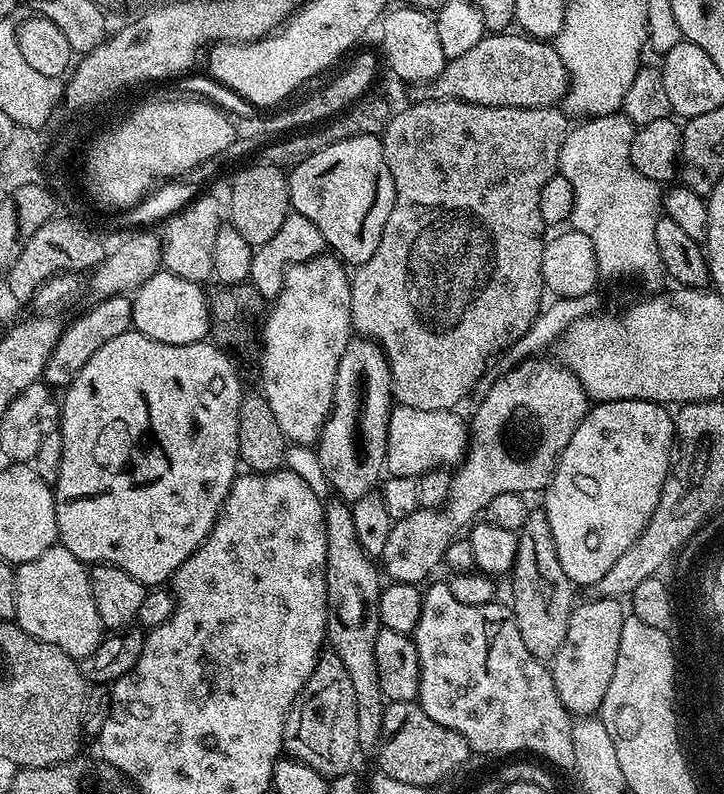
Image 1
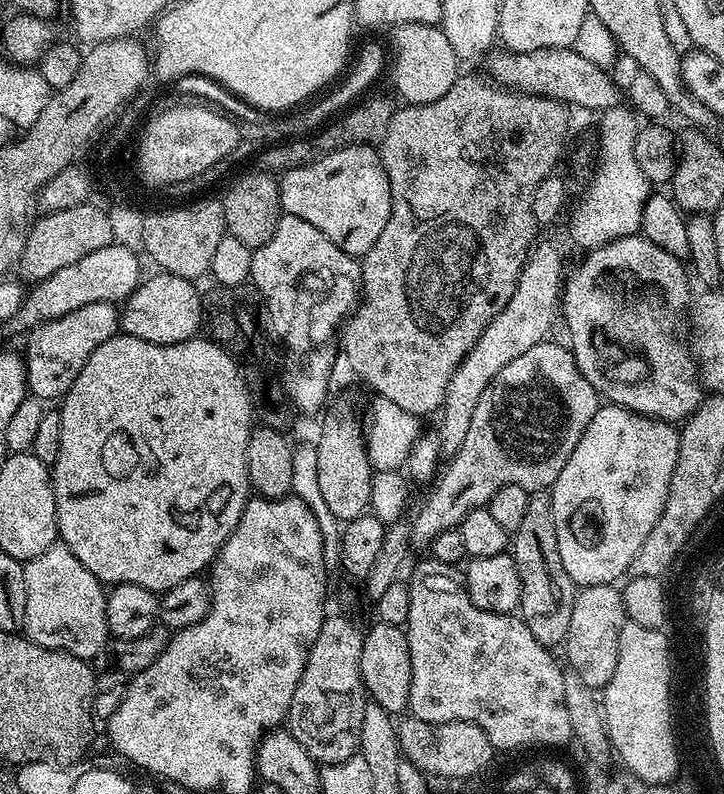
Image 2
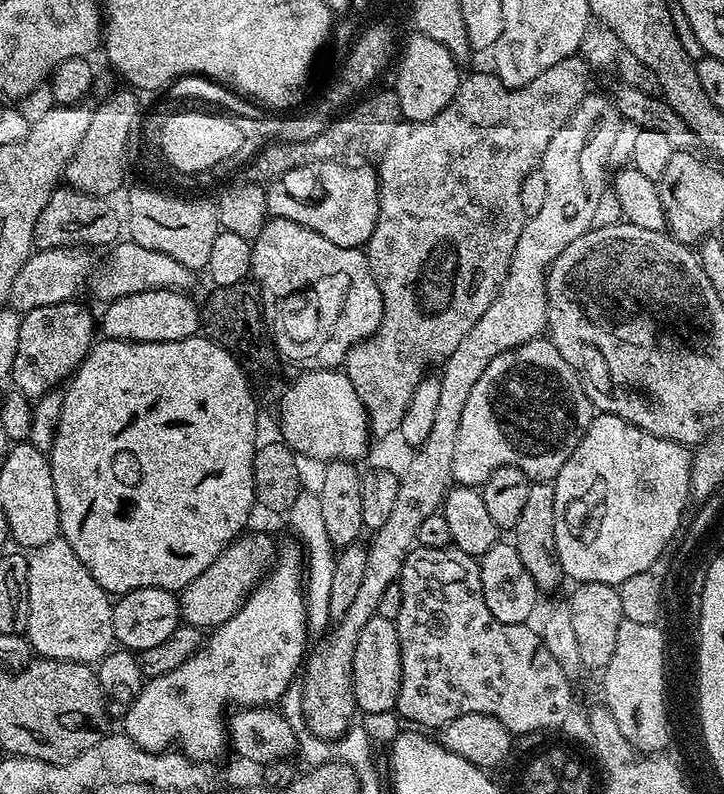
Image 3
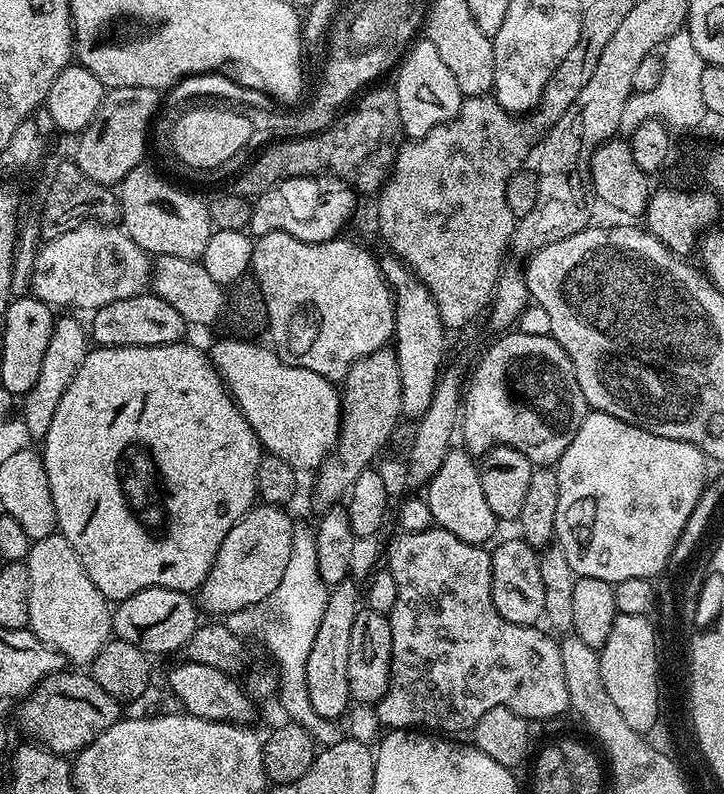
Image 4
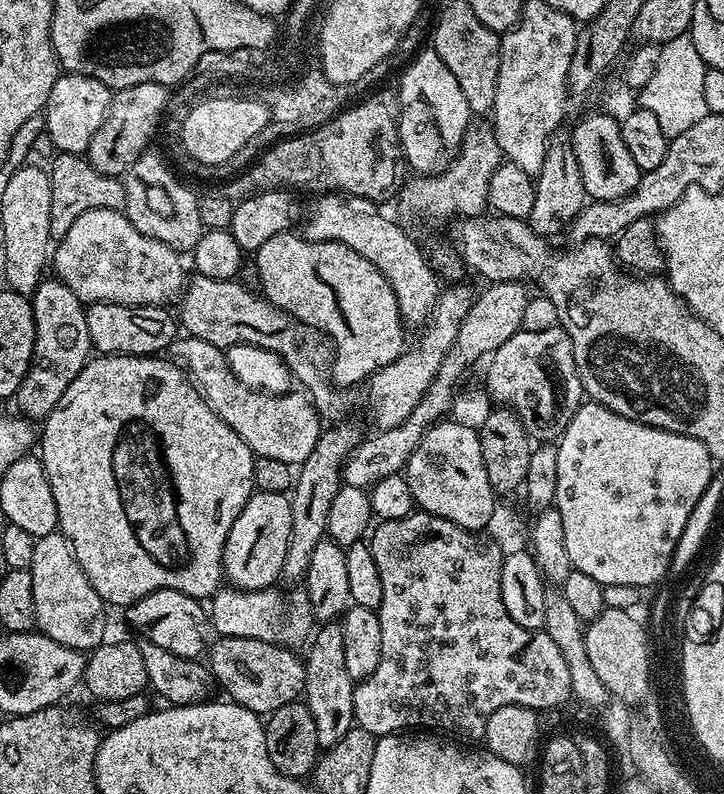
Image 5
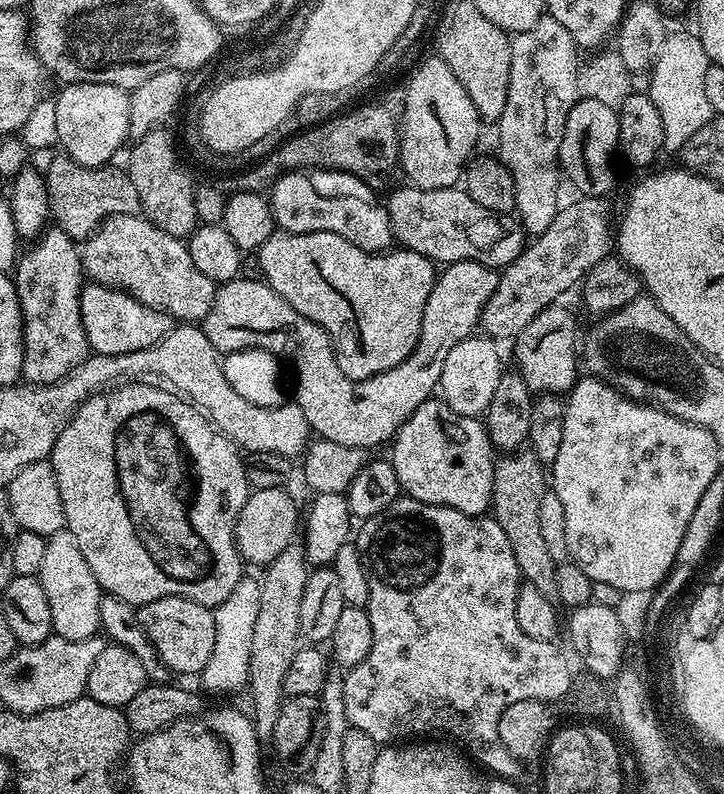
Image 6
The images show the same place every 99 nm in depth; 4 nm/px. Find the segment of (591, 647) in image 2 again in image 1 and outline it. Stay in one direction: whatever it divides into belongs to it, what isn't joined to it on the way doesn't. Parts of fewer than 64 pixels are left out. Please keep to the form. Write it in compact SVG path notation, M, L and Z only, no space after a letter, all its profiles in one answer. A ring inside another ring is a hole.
M585 599L583 603L573 607L566 638L550 664L558 698L562 698L564 709L576 718L599 713L610 678L614 678L614 662L618 662L618 642L626 615L625 605L619 600Z

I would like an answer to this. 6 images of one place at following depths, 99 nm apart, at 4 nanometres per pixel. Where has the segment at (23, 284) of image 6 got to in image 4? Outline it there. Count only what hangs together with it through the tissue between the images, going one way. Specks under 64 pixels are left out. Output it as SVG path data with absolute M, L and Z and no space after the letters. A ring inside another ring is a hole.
M64 314L55 321L52 341L48 344L48 349L42 362L42 370L38 374L38 382L29 392L25 392L22 397L24 403L24 413L22 419L28 431L32 435L33 441L43 441L46 430L50 430L50 418L54 418L54 410L58 410L58 402L62 402L62 394L66 394L66 386L78 374L78 366L88 357L90 351L90 336L84 328L75 320L75 315Z

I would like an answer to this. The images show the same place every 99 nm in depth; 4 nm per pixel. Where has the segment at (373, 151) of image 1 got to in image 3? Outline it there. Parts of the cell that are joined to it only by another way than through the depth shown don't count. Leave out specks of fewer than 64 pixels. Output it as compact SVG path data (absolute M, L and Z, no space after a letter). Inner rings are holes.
M332 162L332 172L328 172L328 180L324 180L324 204L296 204L292 196L284 196L284 188L267 185L266 202L268 215L272 218L286 218L290 222L298 222L334 242L334 246L363 249L368 243L370 234L374 234L374 226L378 222L378 206L380 205L380 182L375 171L368 166L353 166L348 162Z

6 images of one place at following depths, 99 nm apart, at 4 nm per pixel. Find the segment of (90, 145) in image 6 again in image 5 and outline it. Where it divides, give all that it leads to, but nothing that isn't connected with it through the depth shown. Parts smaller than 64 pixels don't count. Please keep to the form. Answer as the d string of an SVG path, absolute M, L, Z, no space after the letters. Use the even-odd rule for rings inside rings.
M68 72L58 77L50 90L48 103L42 109L43 131L46 136L48 132L57 153L87 153L90 138L98 134L98 126L102 126L108 114L112 93L113 89L104 85L101 80L80 76L76 72Z

